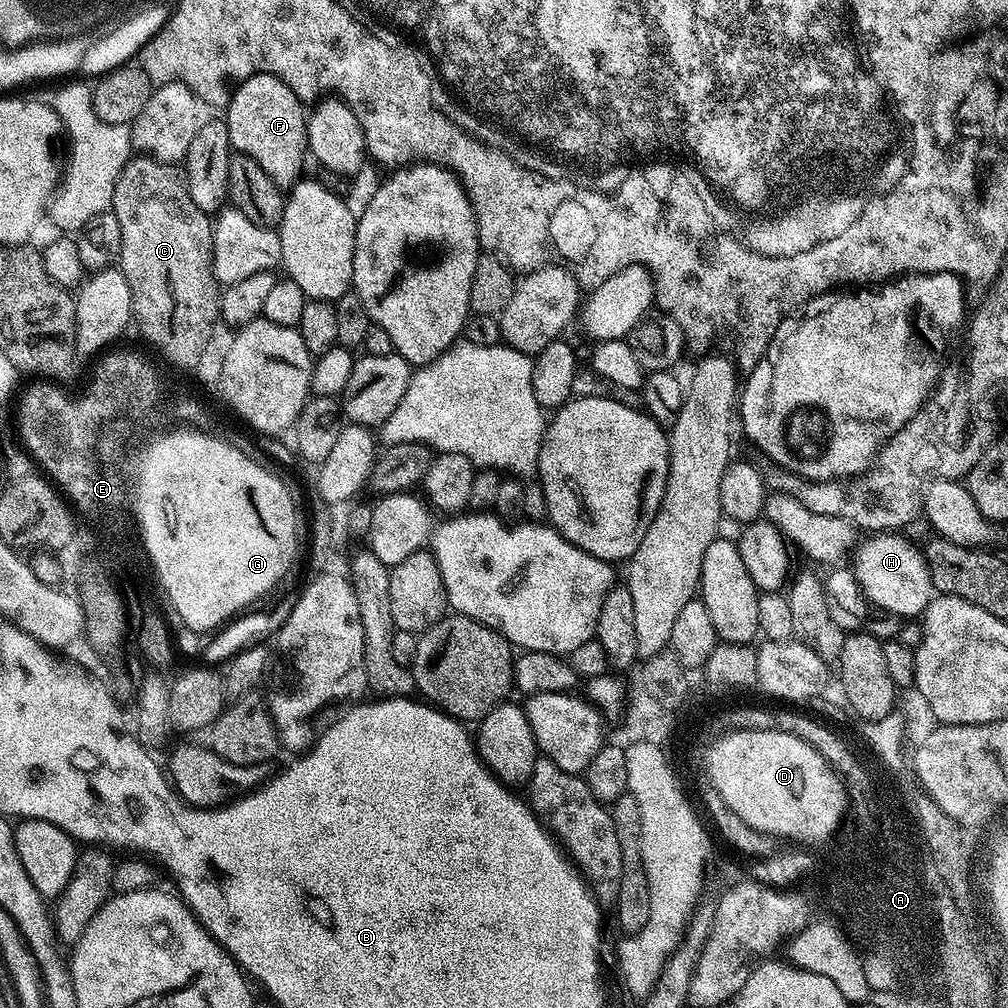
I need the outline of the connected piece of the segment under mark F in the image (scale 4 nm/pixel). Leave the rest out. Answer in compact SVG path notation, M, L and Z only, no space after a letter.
M263 72L239 81L228 99L226 123L228 143L239 155L254 158L282 190L291 190L301 179L308 150L308 122L305 105L277 76Z

